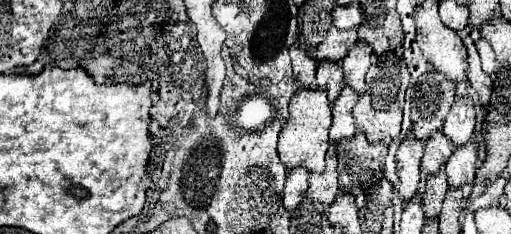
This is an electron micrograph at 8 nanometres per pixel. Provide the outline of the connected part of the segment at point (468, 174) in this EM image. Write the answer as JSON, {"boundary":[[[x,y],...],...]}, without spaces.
{"boundary":[[[470,141],[468,145],[458,145],[452,157],[446,161],[446,175],[450,187],[462,187],[464,183],[474,181],[476,159],[478,159],[478,141]]]}

